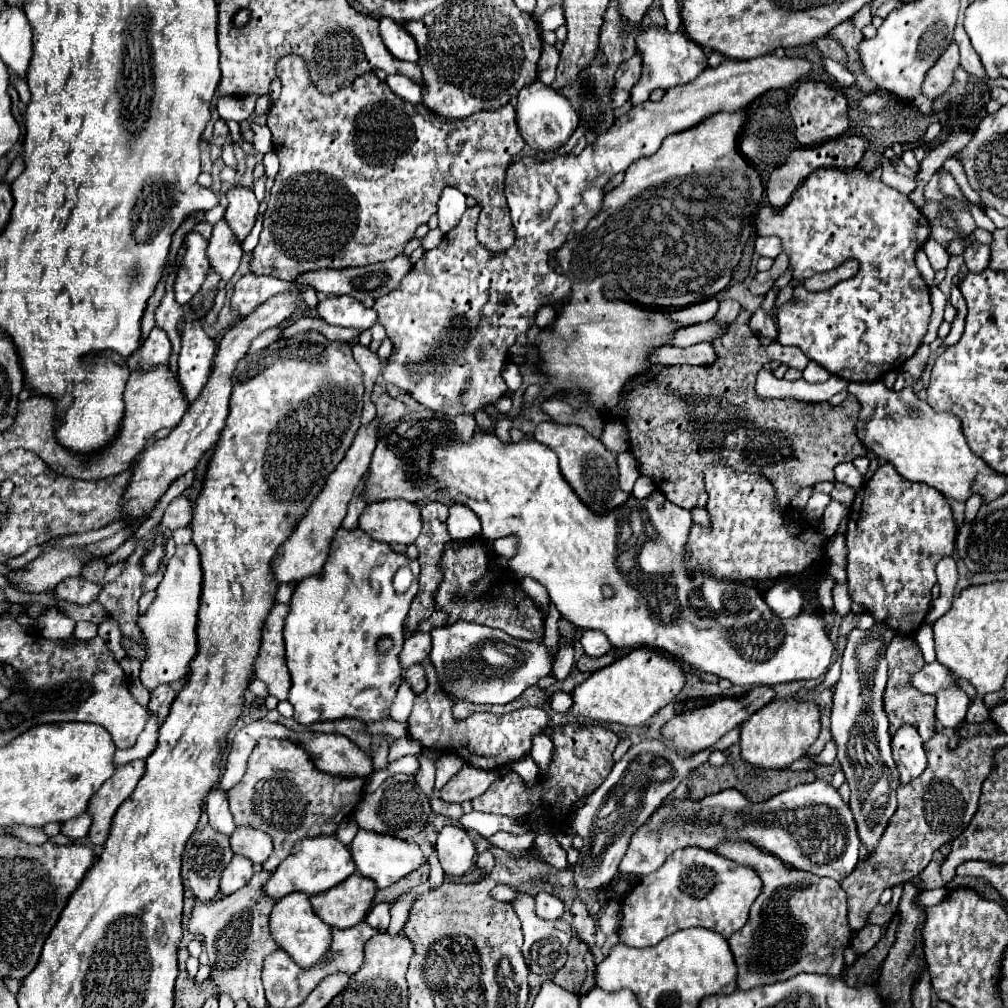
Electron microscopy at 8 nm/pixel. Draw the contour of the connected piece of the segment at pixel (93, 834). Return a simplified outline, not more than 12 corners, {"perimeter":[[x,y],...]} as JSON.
{"perimeter":[[142,760],[118,766],[90,798],[90,844],[104,844],[116,808],[142,778]]}

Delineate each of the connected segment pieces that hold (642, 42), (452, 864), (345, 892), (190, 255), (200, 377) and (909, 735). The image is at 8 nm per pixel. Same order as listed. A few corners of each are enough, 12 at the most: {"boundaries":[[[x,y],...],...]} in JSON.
{"boundaries":[[[650,28],[638,36],[644,58],[632,104],[654,88],[686,84],[708,54],[684,32]],[[444,826],[436,840],[446,876],[464,876],[476,846],[462,826]],[[370,878],[310,896],[314,914],[332,928],[366,918],[376,894]],[[186,236],[186,256],[174,282],[180,304],[188,304],[210,270],[208,242]],[[188,312],[178,380],[192,404],[210,378],[216,342]],[[904,724],[892,738],[892,752],[906,786],[926,768],[922,740]]]}

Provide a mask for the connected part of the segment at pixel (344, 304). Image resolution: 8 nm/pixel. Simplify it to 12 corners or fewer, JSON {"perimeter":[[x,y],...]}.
{"perimeter":[[350,296],[316,306],[328,324],[366,330],[376,312]]}

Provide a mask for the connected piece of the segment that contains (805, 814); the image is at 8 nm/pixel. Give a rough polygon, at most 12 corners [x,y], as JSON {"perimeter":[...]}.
{"perimeter":[[834,786],[764,802],[730,788],[666,800],[618,872],[652,874],[674,850],[750,842],[844,880],[856,822]]}

